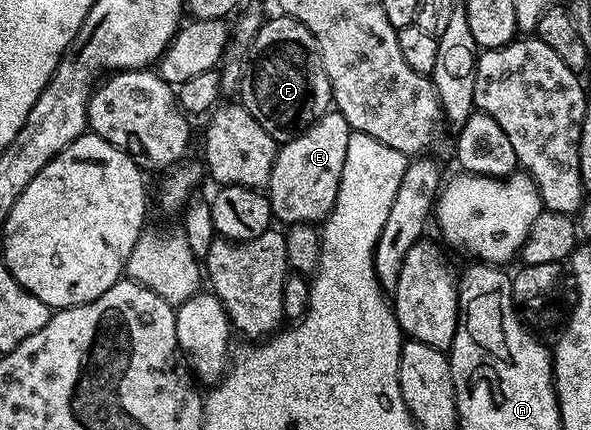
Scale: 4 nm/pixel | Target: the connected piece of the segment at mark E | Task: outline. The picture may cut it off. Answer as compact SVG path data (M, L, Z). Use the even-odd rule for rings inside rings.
M332 108L314 125L300 131L277 149L274 168L266 187L272 216L277 223L323 223L336 203L342 164L346 164L346 148L352 133L340 111Z

